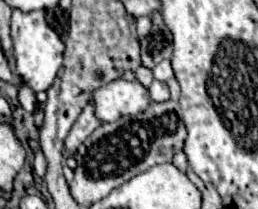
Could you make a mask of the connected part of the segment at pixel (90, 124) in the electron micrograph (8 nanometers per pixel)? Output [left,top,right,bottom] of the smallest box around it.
[64,100,102,154]

